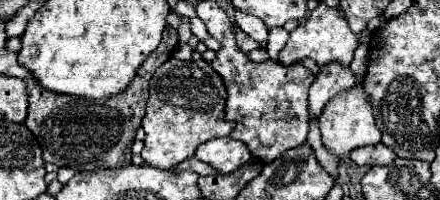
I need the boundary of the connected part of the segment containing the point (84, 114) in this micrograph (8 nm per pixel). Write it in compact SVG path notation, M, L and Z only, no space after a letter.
M167 26L161 38L161 44L139 66L129 88L125 88L123 92L111 98L87 100L87 98L69 96L69 94L57 94L57 92L45 90L35 80L35 76L29 76L27 78L29 114L27 114L25 126L39 140L43 148L43 160L55 166L75 168L77 172L99 170L99 168L121 168L121 166L131 164L131 144L135 140L135 130L141 126L141 120L145 114L149 80L153 72L163 62L169 60L177 42L179 42L177 30Z

